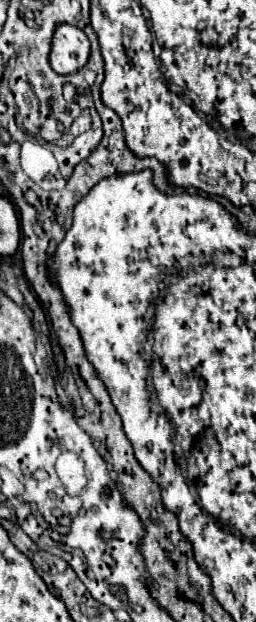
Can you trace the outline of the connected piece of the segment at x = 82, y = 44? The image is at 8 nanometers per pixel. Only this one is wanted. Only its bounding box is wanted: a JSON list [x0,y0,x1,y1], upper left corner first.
[51,25,91,75]

